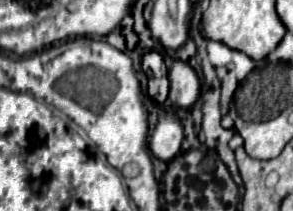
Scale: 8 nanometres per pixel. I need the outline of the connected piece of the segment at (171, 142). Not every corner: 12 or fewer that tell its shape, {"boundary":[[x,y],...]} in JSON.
{"boundary":[[173,115],[159,117],[151,153],[171,161],[181,151],[183,127]]}

